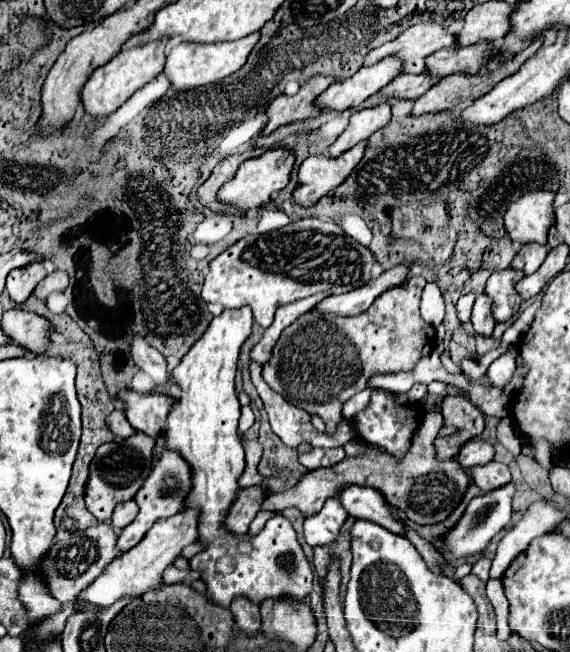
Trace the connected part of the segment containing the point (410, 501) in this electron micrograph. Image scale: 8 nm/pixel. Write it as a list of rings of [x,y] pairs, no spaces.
[[[439,411],[427,413],[427,417],[423,419],[423,425],[419,427],[419,433],[415,433],[415,445],[411,445],[411,453],[407,453],[407,461],[391,461],[391,457],[387,457],[385,453],[377,453],[375,449],[367,449],[363,455],[345,457],[341,463],[337,463],[329,469],[309,471],[289,491],[275,493],[273,497],[267,497],[261,503],[261,509],[281,513],[289,507],[295,507],[307,517],[311,513],[317,513],[327,499],[337,497],[349,485],[359,485],[359,487],[379,489],[379,493],[385,497],[385,501],[391,507],[399,509],[405,519],[409,519],[417,525],[441,523],[461,503],[461,499],[471,483],[469,471],[465,471],[457,459],[447,459],[447,461],[437,459],[433,441],[435,441],[442,426],[443,417]]]

